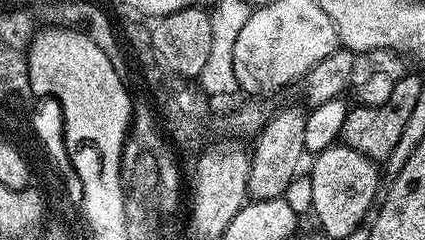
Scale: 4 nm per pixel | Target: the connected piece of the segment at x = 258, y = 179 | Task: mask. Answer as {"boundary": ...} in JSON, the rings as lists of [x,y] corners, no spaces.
{"boundary":[[[296,106],[280,110],[259,131],[260,139],[256,147],[250,150],[248,165],[248,198],[263,200],[265,198],[285,197],[288,186],[301,173],[300,161],[306,158],[304,137],[306,133],[305,111]]]}

